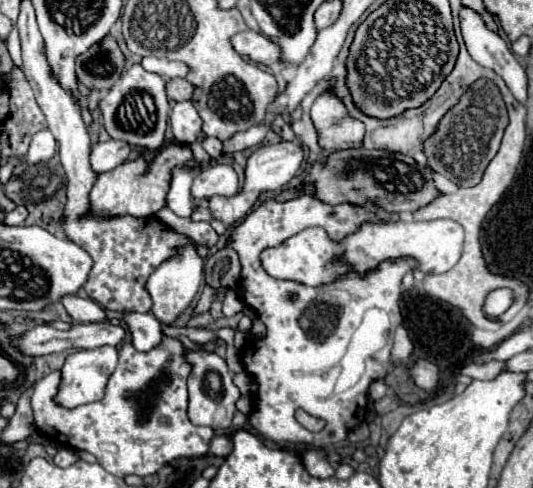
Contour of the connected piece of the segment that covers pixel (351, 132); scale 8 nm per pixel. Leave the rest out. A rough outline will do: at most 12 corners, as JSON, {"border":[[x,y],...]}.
{"border":[[335,94],[311,106],[323,158],[361,146],[365,126]]}

